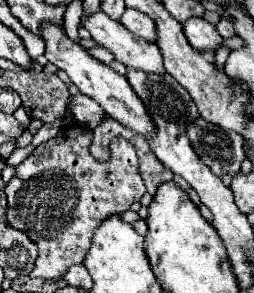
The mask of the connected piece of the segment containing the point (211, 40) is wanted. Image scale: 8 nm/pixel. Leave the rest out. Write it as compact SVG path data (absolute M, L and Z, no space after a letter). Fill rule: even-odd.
M191 18L183 24L183 32L189 40L189 44L197 52L217 52L219 48L225 48L225 40L215 30L213 24L209 24L203 18Z

